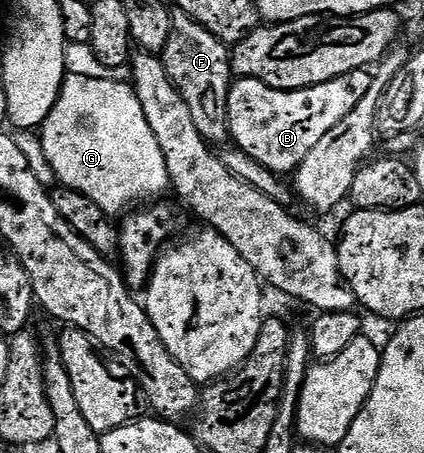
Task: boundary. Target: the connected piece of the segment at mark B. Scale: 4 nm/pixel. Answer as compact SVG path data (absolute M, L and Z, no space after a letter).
M358 69L308 89L274 89L257 79L238 78L231 86L227 104L230 140L261 167L280 175L294 174L313 146L365 99L371 78L367 69Z

